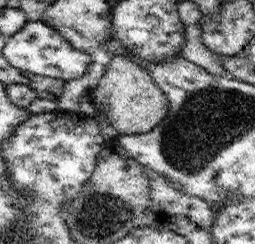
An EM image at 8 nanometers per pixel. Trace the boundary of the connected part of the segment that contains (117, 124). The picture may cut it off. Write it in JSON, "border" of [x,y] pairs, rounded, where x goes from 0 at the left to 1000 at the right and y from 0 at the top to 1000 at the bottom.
{"border":[[[447,230],[416,270],[388,340],[345,389],[388,430],[392,455],[412,463],[400,488],[435,504],[467,553],[580,545],[635,500],[663,459],[663,406],[596,311],[549,266],[486,242],[486,230]]]}

